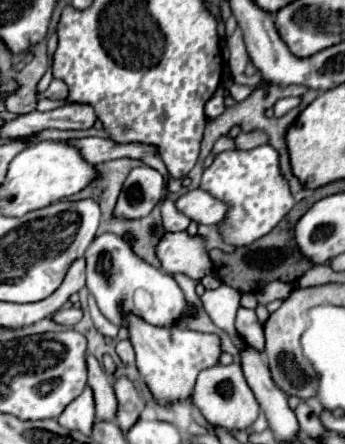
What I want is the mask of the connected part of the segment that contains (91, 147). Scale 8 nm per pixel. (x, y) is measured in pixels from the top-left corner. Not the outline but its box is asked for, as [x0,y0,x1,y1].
[66,136,162,172]

